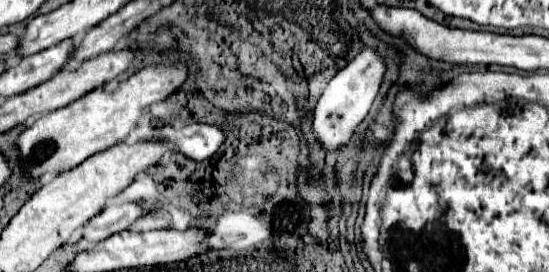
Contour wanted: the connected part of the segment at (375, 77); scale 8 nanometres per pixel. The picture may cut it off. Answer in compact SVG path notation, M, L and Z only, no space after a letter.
M364 49L332 77L332 81L326 85L324 93L320 95L320 99L316 103L314 119L312 119L314 137L320 141L320 147L324 151L336 151L338 147L348 143L352 131L368 115L372 101L376 99L376 93L382 85L384 71L386 71L384 59L374 49Z

